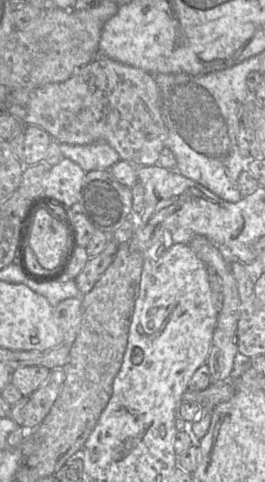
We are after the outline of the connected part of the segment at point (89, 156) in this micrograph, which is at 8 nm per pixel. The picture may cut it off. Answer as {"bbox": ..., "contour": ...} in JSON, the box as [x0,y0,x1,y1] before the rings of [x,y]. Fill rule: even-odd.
{"bbox":[61,141,121,173],"contour":[[[105,141],[88,145],[70,145],[61,143],[63,157],[78,164],[86,173],[92,170],[109,170],[121,158]]]}

